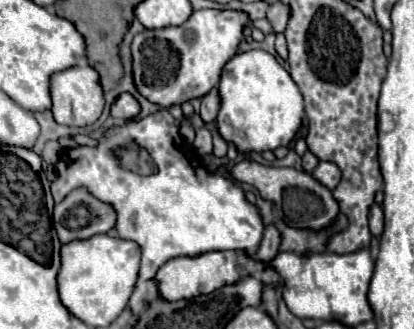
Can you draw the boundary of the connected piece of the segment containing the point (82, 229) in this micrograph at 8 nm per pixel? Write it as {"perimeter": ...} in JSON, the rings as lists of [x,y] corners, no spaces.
{"perimeter":[[[78,187],[78,189],[70,191],[70,195],[66,195],[66,199],[56,203],[56,207],[54,207],[54,229],[58,233],[60,243],[82,241],[82,239],[90,239],[98,233],[108,233],[110,229],[114,229],[114,225],[116,225],[114,207],[110,207],[108,203],[102,203],[100,199],[94,199],[94,195],[90,195],[90,191],[86,191],[86,187]]]}

